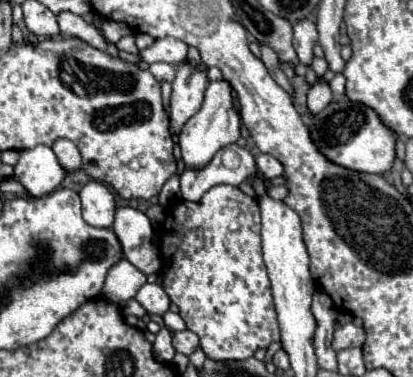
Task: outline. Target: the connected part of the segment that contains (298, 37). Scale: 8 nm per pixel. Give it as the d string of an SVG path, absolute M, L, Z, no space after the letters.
M301 19L293 27L293 47L297 51L297 57L301 63L311 65L313 61L313 47L317 43L317 27L309 19Z

